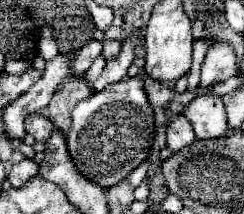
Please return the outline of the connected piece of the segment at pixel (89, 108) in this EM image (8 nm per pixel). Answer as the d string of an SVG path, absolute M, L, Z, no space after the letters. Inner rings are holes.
M125 78L123 82L107 86L107 90L91 94L89 98L81 100L73 108L71 126L67 132L67 148L69 148L75 168L87 180L99 184L101 188L109 188L115 182L121 182L123 178L127 178L147 158L153 138L155 138L155 118L153 118L153 110L149 106L149 102L147 102L143 82L139 78Z

